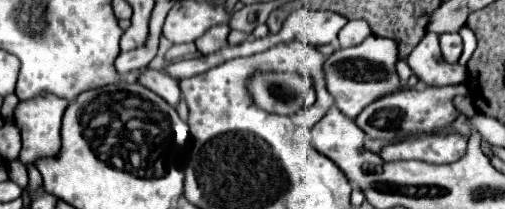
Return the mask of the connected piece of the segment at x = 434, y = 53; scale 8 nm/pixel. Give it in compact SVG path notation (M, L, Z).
M426 33L406 61L410 69L418 75L418 79L422 79L426 85L442 87L460 85L466 81L466 67L462 67L460 63L444 61L438 47L438 35L434 33Z

